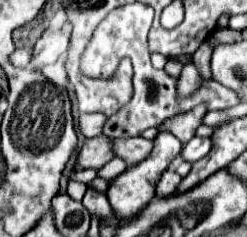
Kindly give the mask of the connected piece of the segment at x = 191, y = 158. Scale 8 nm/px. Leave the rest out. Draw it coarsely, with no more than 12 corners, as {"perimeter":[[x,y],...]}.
{"perimeter":[[193,137],[181,151],[189,163],[203,159],[211,139]]}

